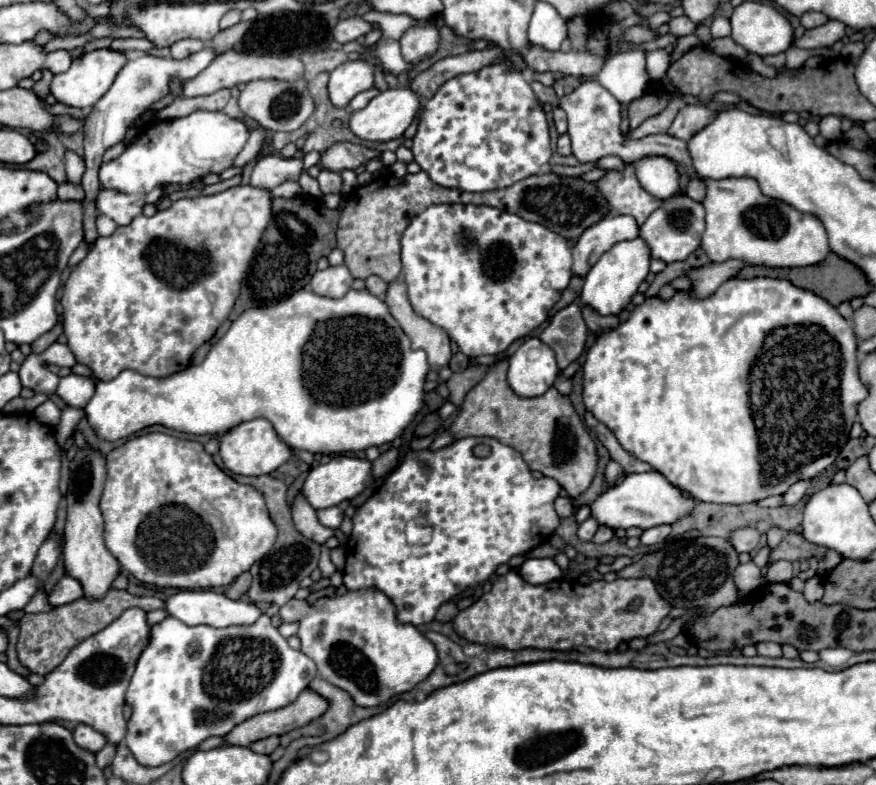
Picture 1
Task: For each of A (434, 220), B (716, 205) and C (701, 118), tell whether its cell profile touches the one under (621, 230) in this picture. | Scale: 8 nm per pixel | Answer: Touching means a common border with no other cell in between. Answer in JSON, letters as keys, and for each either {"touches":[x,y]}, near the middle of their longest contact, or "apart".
{"A":{"touches":[572,259]},"B":"apart","C":"apart"}

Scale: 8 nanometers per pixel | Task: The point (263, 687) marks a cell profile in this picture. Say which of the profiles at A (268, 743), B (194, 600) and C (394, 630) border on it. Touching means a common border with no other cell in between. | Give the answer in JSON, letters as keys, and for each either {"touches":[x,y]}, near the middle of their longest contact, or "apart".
{"A":"apart","B":{"touches":[212,625]},"C":{"touches":[309,657]}}

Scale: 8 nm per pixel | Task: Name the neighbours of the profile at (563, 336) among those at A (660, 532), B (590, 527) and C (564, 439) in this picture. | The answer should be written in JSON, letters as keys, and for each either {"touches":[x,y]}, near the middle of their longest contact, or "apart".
{"A":"apart","B":"apart","C":"apart"}

